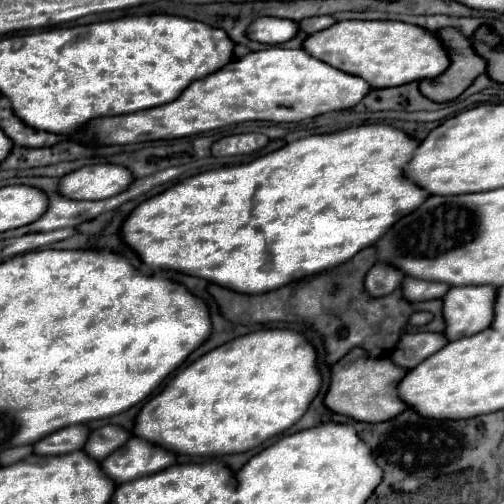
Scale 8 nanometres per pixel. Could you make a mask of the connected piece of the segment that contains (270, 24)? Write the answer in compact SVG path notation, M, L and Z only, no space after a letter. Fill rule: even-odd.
M257 18L247 30L247 38L257 40L261 44L281 44L291 40L297 34L297 30L299 26L293 20Z

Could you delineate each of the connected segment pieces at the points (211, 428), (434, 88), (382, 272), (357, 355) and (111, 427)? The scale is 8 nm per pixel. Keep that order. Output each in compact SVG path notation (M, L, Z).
M287 328L255 330L207 352L205 356L183 368L161 394L151 398L141 408L135 420L133 434L169 448L175 454L217 456L245 452L289 430L305 414L321 384L323 378L317 366L317 350L309 342L309 338Z
M441 28L435 32L435 36L445 44L451 64L443 74L421 80L419 92L433 102L449 102L485 72L485 62L473 52L471 40L455 28Z
M375 264L365 280L365 288L371 296L379 298L379 296L387 296L391 294L395 288L401 286L405 274L399 268L393 268L391 264Z
M353 348L345 358L331 366L331 386L325 396L325 406L333 412L351 416L361 422L385 422L409 408L397 396L397 384L409 368L395 364L391 358L371 358L363 348Z
M107 424L107 426L101 426L97 430L91 432L87 444L85 444L85 450L89 452L89 456L93 456L95 460L105 460L113 450L117 450L121 444L125 444L125 440L129 440L129 432L121 426L115 426L115 424Z

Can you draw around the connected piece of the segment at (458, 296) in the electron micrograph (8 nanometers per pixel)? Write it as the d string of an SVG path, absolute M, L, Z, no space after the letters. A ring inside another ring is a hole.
M453 286L445 298L443 298L443 316L447 322L445 336L449 340L457 340L463 336L477 334L485 328L491 326L493 316L495 316L495 298L497 298L497 288L495 286Z

